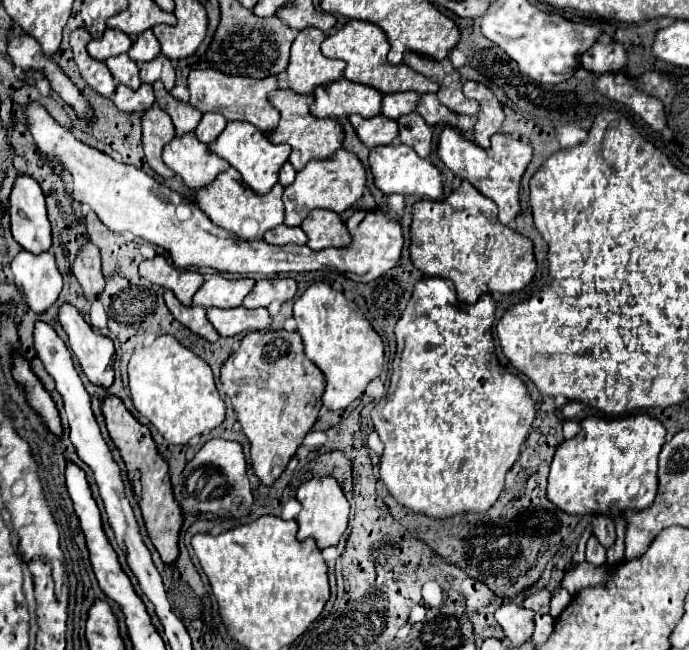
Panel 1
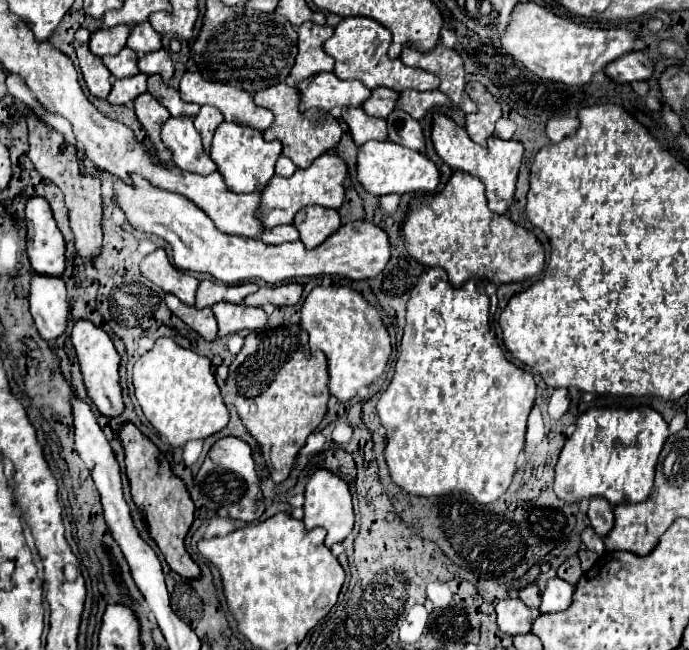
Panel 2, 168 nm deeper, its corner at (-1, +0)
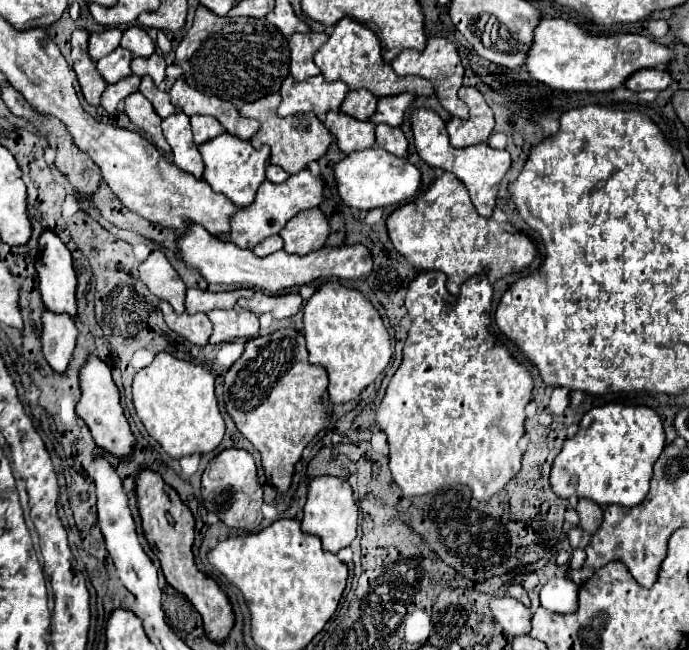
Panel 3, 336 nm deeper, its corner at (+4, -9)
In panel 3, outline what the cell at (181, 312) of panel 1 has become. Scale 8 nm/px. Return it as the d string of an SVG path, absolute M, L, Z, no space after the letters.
M161 302L159 308L161 308L163 318L165 318L165 322L171 330L175 330L183 338L187 338L191 344L197 344L197 346L207 344L207 340L211 336L211 330L213 330L211 320L207 318L207 314L203 314L203 312L201 314L183 312L179 316L175 316L171 304L167 304L167 302Z

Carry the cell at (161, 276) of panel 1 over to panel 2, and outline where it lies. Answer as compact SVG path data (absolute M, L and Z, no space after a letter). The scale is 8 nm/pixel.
M156 249L148 257L144 257L140 263L140 271L146 279L162 287L166 293L174 293L186 305L194 305L198 279L176 269L164 249Z

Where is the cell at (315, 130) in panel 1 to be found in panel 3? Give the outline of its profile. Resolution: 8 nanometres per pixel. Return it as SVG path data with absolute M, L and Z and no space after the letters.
M269 94L267 98L259 98L255 102L243 104L239 114L245 116L245 118L257 118L261 122L257 134L251 138L253 148L261 148L261 146L267 144L271 148L269 162L281 166L287 174L295 174L295 172L303 170L309 162L319 160L327 152L333 136L321 124L321 120L315 114L311 114L311 112L309 114L295 114L295 116L287 116L287 118L277 116L275 112L277 112L279 102L281 102L279 94Z

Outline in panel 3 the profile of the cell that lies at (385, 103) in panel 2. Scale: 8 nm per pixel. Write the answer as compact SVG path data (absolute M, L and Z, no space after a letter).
M351 90L351 92L347 92L343 106L339 110L357 120L367 120L375 112L375 104L377 104L377 96L373 96L371 92Z

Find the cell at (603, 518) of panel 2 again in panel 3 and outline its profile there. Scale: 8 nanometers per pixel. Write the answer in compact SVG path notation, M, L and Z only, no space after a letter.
M579 500L579 504L577 504L577 514L579 514L579 526L585 530L585 532L589 532L589 534L595 534L595 530L601 526L601 522L603 522L603 510L595 504L595 502L591 502L591 500Z

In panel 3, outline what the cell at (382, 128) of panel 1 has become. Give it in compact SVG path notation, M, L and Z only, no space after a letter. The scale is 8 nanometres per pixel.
M337 110L337 112L327 112L323 124L335 136L339 150L345 154L351 154L355 150L365 150L375 144L375 126L371 122L361 122Z

